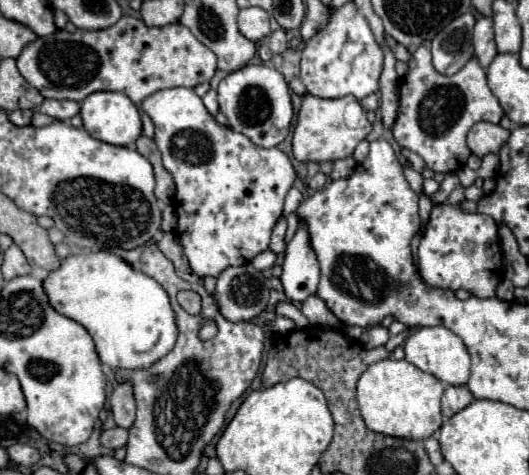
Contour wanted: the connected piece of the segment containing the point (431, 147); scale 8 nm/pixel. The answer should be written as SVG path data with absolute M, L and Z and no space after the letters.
M427 40L413 52L413 56L409 60L409 70L403 76L401 88L399 88L399 116L397 116L397 122L393 126L393 136L401 148L417 152L425 160L427 168L431 168L433 172L447 174L447 172L455 172L461 166L465 166L467 158L471 156L471 150L467 148L467 142L465 142L471 126L481 122L481 120L499 124L501 118L503 118L503 110L487 86L485 70L481 68L479 60L471 58L457 74L443 76L443 74L435 72L433 64L431 64L431 50L429 50Z

